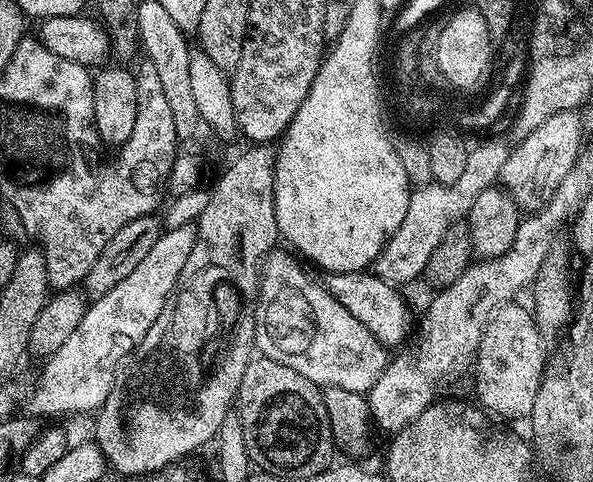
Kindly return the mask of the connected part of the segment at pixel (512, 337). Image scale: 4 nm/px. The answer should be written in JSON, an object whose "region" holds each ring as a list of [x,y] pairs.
{"region":[[[511,301],[503,305],[490,318],[484,333],[480,337],[478,355],[474,359],[472,376],[474,375],[474,391],[478,394],[477,402],[491,416],[502,419],[525,420],[532,413],[532,405],[536,405],[536,389],[540,389],[542,374],[546,371],[548,350],[542,344],[543,328],[534,320],[529,306],[521,307],[521,302]]]}

